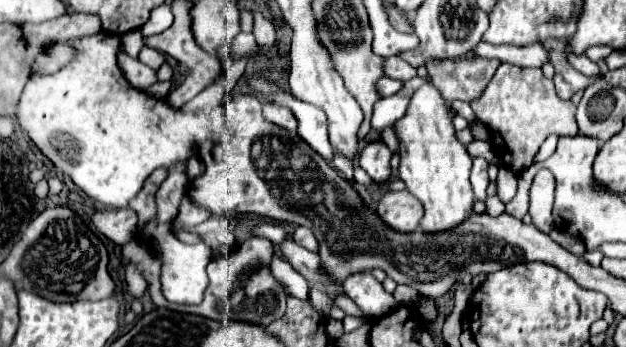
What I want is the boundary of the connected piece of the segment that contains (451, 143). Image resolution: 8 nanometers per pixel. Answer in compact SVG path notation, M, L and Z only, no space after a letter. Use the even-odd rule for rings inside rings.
M423 84L413 92L409 108L393 126L399 140L399 176L407 190L421 200L425 216L421 220L423 232L441 232L463 222L473 210L473 190L469 184L471 156L457 140L453 128L453 114L433 84Z

